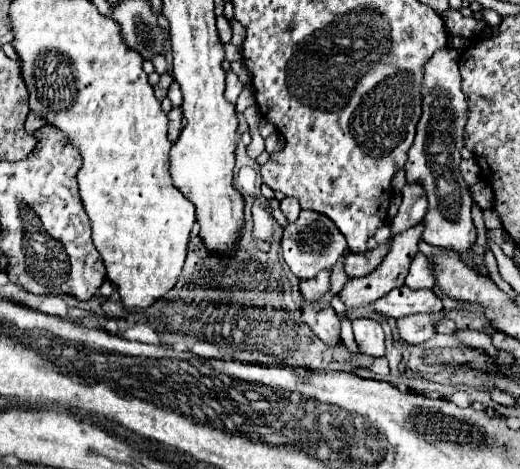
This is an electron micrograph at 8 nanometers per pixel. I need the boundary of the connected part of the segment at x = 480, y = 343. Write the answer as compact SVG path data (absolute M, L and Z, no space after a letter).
M457 331L455 333L465 345L469 343L469 347L475 347L475 349L485 349L489 355L493 355L497 361L503 359L503 353L497 351L491 343L491 339L483 333L483 331Z

